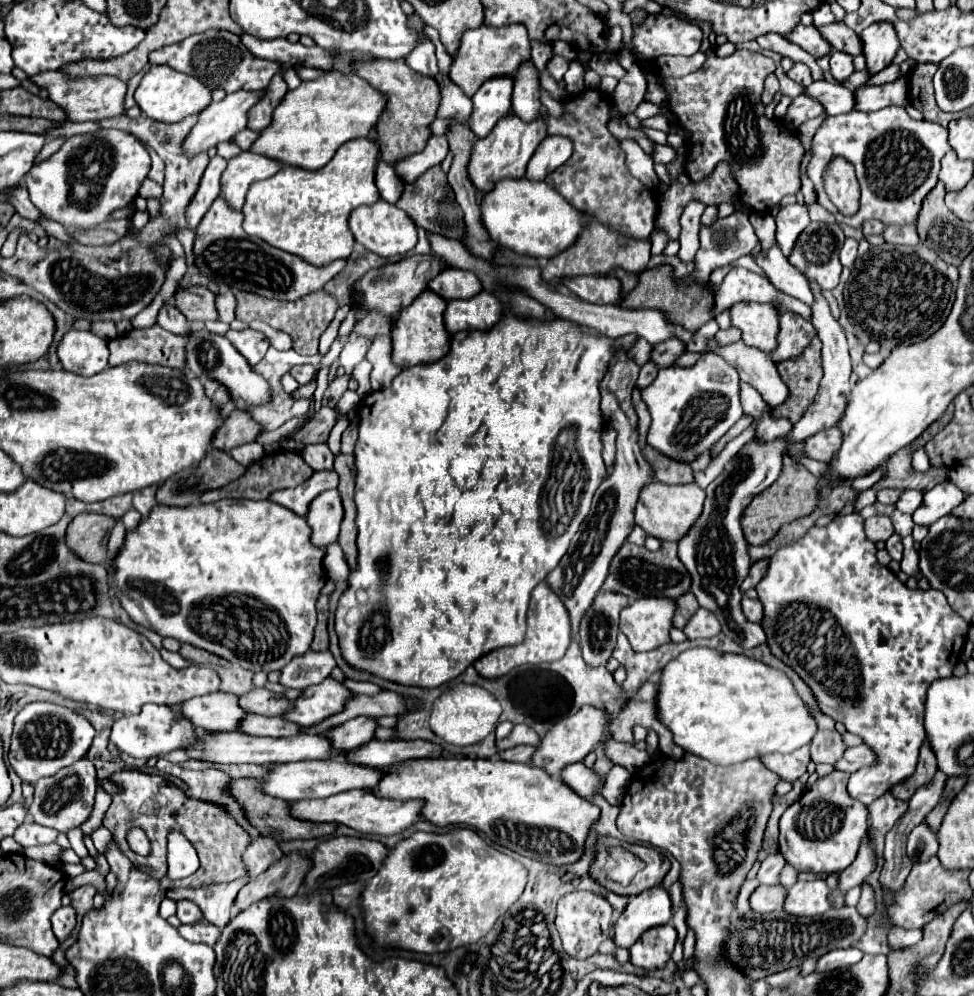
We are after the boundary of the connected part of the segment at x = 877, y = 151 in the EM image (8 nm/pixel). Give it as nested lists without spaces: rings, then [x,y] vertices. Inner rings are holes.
[[[889,106],[876,112],[851,111],[847,114],[828,116],[813,138],[813,156],[807,172],[815,182],[817,202],[827,208],[839,224],[861,226],[865,220],[877,218],[881,222],[905,226],[915,224],[923,198],[937,184],[939,162],[949,150],[947,130],[937,124],[925,124],[909,118],[905,108]],[[833,158],[845,158],[855,166],[861,186],[859,210],[853,216],[843,216],[823,188],[823,170]]]

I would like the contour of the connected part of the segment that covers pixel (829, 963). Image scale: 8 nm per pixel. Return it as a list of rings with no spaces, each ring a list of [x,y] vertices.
[[[859,948],[833,950],[833,952],[825,954],[823,958],[819,958],[817,972],[827,972],[827,970],[835,970],[835,968],[845,968],[845,966],[857,964],[861,960],[861,956],[863,956],[863,952]]]

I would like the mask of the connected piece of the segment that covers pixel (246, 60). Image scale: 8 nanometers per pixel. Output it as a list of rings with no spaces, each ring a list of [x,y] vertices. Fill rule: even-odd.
[[[209,30],[209,32],[193,34],[193,36],[185,38],[181,44],[173,44],[173,46],[155,50],[149,54],[149,64],[165,64],[183,74],[195,76],[209,90],[233,88],[233,92],[267,88],[271,78],[279,72],[277,62],[269,62],[269,60],[261,60],[261,58],[253,56],[241,44],[241,38],[227,30]]]

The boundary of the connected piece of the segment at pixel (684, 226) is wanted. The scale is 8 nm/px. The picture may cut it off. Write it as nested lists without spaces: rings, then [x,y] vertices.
[[[689,202],[679,218],[681,222],[681,236],[679,236],[679,260],[691,262],[695,258],[695,250],[699,248],[699,218],[705,210],[705,204],[701,202]]]

